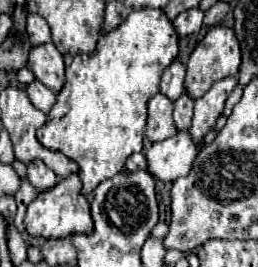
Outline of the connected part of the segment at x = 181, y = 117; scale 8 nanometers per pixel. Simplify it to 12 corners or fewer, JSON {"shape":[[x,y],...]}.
{"shape":[[182,94],[174,102],[176,130],[192,124],[194,100]]}

